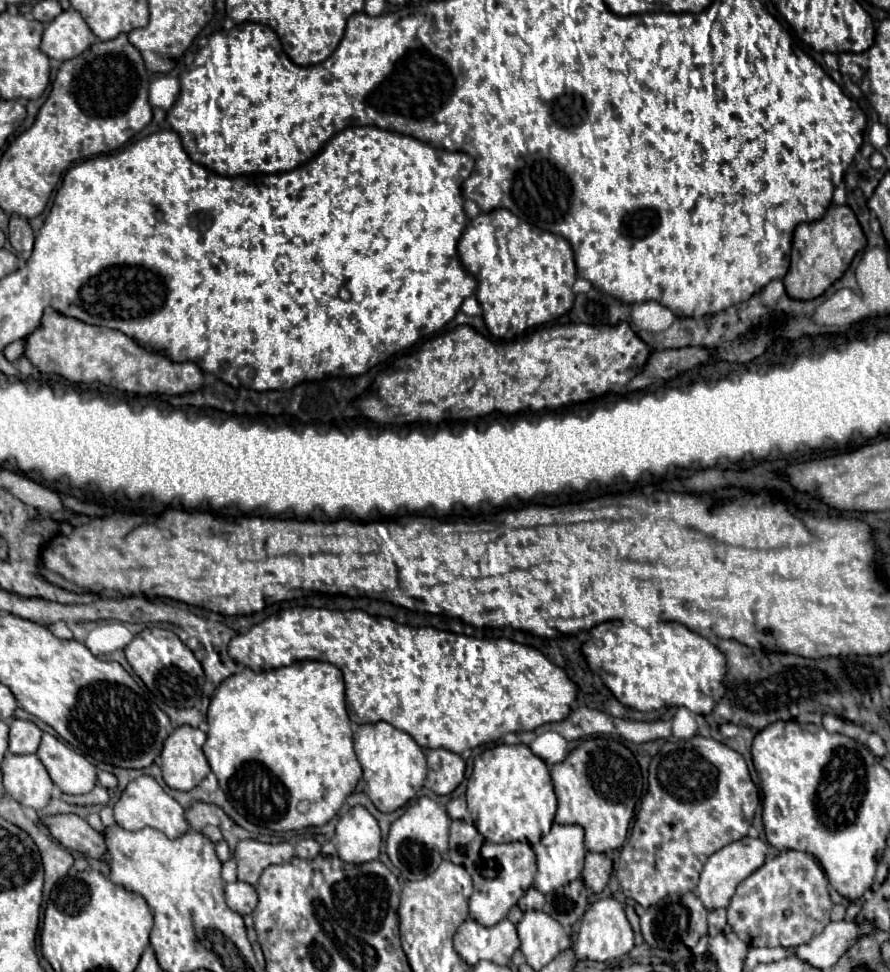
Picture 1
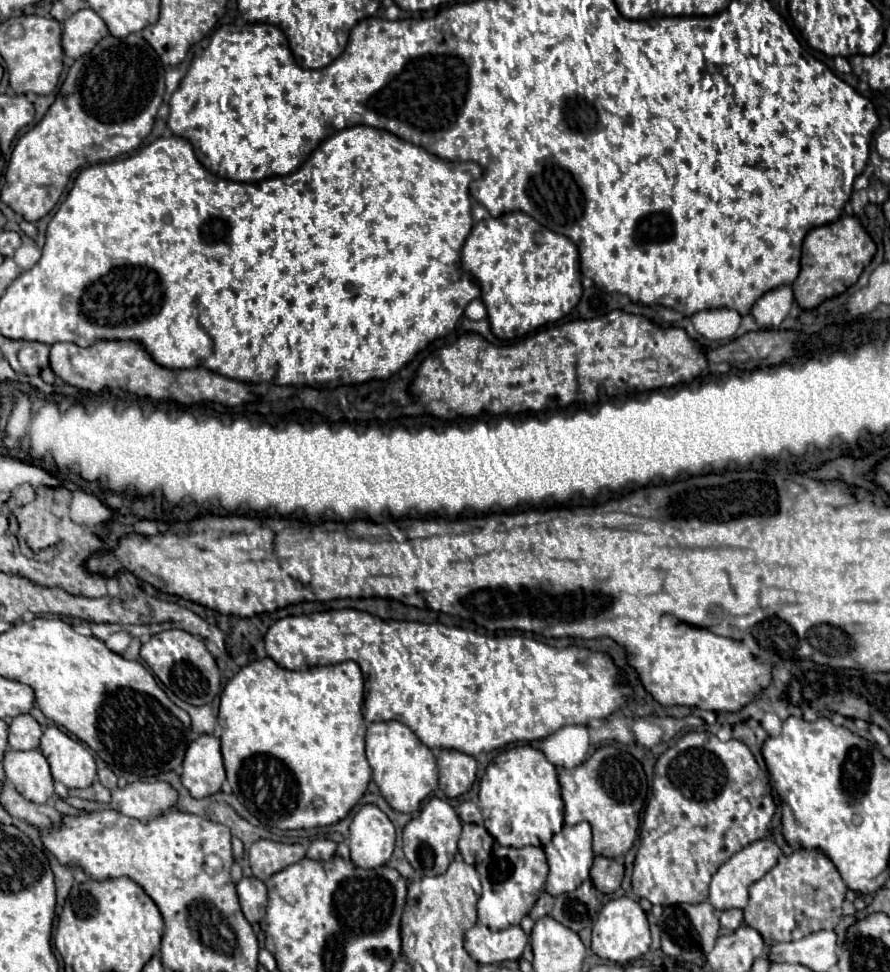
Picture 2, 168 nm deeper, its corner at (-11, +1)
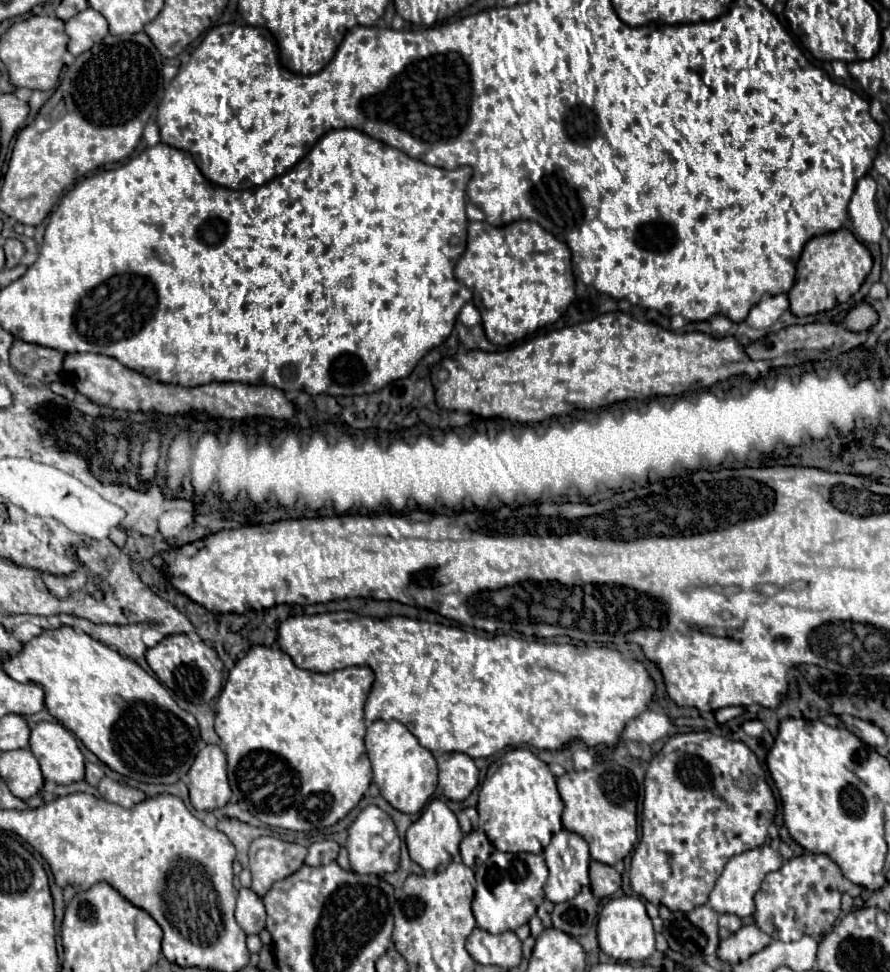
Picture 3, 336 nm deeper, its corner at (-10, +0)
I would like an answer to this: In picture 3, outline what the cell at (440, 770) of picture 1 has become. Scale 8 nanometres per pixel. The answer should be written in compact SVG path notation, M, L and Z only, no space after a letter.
M441 754L437 765L438 793L453 802L465 800L479 782L479 770L467 754Z

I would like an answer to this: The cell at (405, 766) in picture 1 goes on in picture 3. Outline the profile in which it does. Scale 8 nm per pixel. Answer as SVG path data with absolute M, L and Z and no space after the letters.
M397 720L371 722L365 734L365 748L373 766L373 782L379 786L381 796L399 812L417 814L423 810L437 788L437 762L433 754Z

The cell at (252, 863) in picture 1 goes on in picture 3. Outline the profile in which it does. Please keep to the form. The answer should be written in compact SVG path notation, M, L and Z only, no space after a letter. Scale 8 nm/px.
M259 836L249 848L249 870L253 876L251 890L259 898L265 898L273 882L285 880L303 866L305 854L305 846L283 842L273 836Z

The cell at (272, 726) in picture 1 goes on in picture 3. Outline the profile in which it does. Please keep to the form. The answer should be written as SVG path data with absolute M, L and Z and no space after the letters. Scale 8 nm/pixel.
M251 646L249 652L237 660L237 664L231 668L229 678L221 690L215 704L215 732L221 738L221 750L227 754L227 772L229 772L229 786L233 790L233 800L247 806L247 810L257 816L263 824L285 828L285 830L315 830L315 828L327 828L339 822L347 812L351 812L359 800L365 796L369 784L371 784L371 764L365 752L363 736L366 733L365 718L363 718L363 706L367 700L367 694L371 690L371 684L375 680L375 674L371 668L353 666L343 668L331 674L319 674L309 672L303 668L297 668L289 654L285 654L279 648L267 648L267 646Z

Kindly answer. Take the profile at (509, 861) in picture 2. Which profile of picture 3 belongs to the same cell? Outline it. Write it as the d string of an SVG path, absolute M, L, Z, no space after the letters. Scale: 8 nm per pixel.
M493 852L485 864L475 868L475 876L477 888L473 898L473 916L477 926L491 934L517 930L519 926L527 924L537 906L545 900L543 886L547 880L547 866L539 854Z

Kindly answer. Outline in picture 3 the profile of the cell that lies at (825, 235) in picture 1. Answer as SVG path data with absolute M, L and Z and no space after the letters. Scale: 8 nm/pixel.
M841 228L837 232L811 238L805 244L801 258L797 262L797 280L789 292L791 312L795 316L809 316L831 310L837 304L847 302L853 294L859 292L869 272L871 272L871 254L853 236L851 230Z

